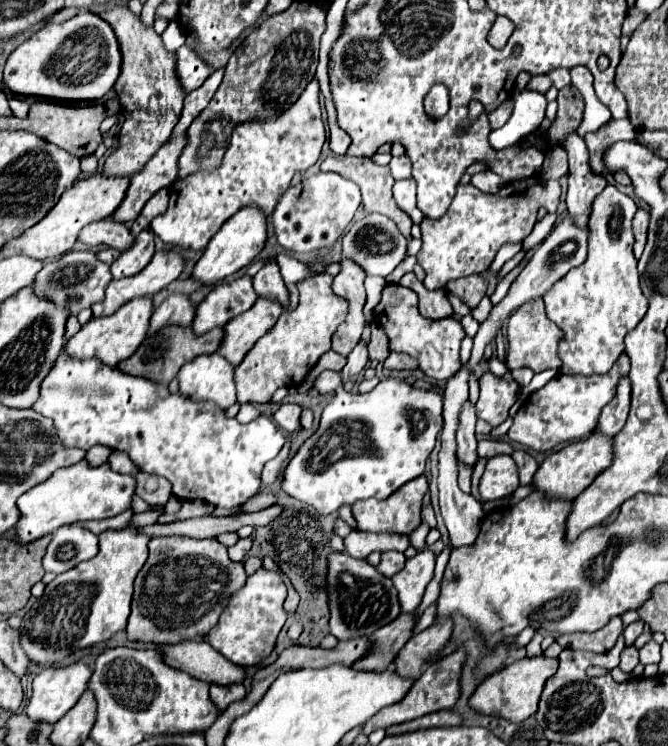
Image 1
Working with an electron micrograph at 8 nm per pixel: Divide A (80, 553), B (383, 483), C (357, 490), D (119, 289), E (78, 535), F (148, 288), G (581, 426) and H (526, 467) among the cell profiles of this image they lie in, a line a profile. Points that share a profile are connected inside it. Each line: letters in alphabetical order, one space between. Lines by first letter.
A E
B C
D F
G
H

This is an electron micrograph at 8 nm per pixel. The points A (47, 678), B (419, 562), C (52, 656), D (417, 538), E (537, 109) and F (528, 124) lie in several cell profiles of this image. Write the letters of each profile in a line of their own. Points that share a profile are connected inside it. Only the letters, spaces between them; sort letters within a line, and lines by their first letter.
A
B
C
D
E F

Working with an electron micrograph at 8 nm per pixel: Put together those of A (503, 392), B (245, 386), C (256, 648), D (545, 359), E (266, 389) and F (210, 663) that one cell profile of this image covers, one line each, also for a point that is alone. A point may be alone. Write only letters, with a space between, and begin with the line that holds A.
A
B E
C
D
F

